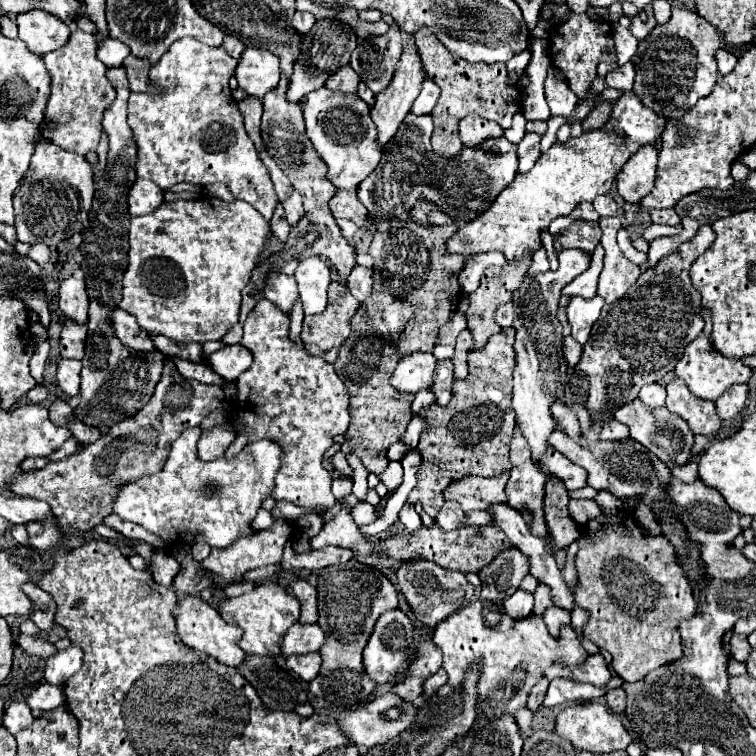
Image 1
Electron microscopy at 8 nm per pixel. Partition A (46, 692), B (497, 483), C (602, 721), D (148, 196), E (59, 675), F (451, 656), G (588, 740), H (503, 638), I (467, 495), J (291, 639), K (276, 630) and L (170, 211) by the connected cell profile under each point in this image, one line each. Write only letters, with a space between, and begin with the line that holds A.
A
B I
C G
D
E
F H
J
K
L

